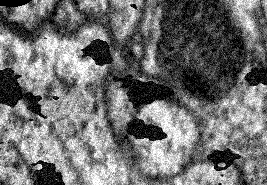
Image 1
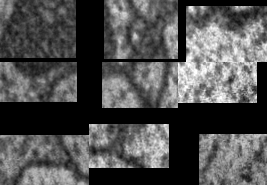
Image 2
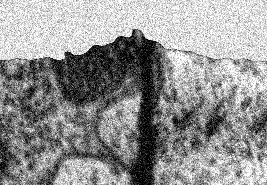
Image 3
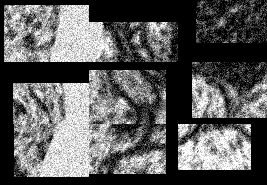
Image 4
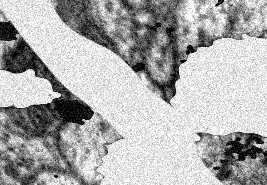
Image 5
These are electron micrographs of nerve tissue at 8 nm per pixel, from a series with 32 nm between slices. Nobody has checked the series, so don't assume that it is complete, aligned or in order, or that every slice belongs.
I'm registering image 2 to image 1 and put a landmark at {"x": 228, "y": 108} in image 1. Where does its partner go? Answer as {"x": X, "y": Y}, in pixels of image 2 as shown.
{"x": 17, "y": 79}

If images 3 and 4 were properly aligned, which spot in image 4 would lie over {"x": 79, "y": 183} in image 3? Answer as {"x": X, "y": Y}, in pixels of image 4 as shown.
{"x": 234, "y": 155}

